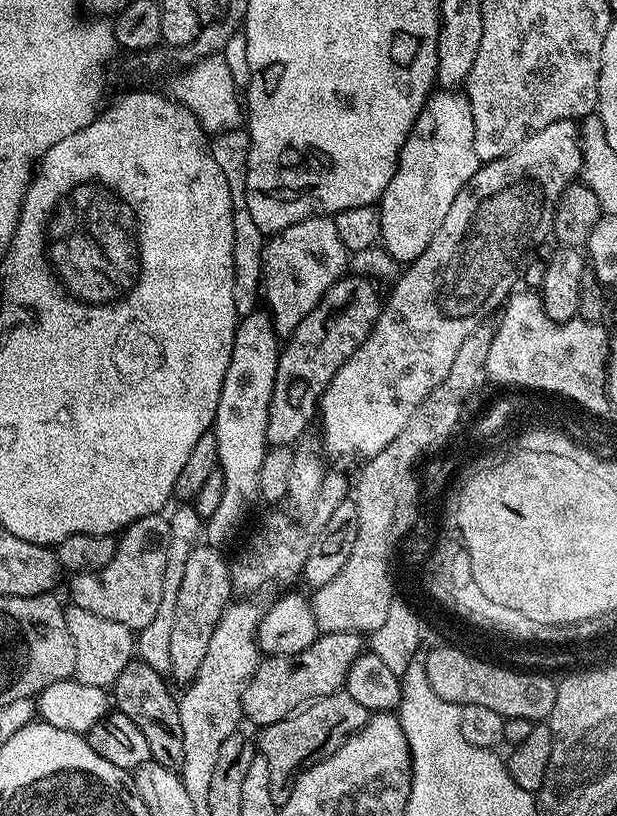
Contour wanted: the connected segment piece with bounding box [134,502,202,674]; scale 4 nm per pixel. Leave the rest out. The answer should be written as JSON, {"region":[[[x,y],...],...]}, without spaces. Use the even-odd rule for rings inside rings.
{"region":[[[180,502],[175,506],[177,508],[168,516],[170,550],[166,562],[162,606],[158,606],[158,614],[154,614],[154,622],[150,622],[150,626],[139,629],[134,640],[134,648],[139,659],[162,674],[168,674],[172,671],[170,666],[170,629],[174,627],[174,606],[178,602],[178,586],[182,582],[182,570],[186,570],[186,558],[190,558],[190,554],[202,540],[202,521],[195,513],[193,505],[188,502]]]}

